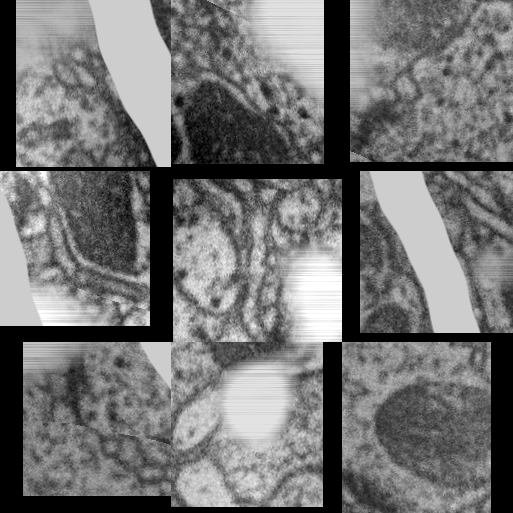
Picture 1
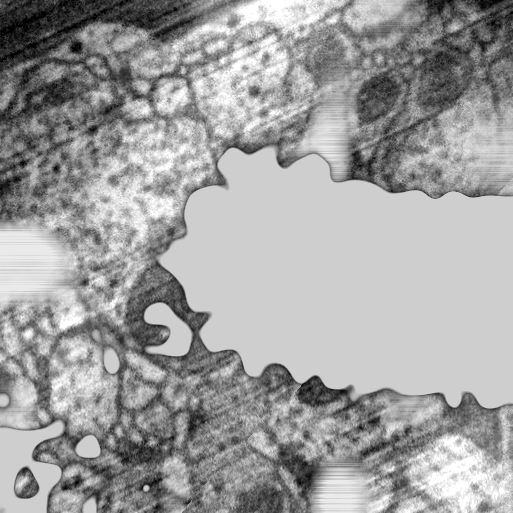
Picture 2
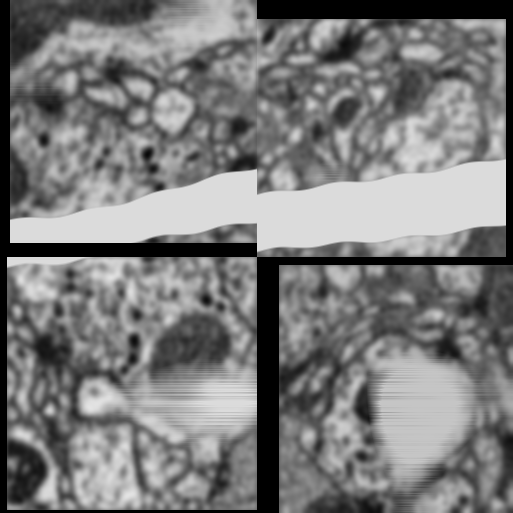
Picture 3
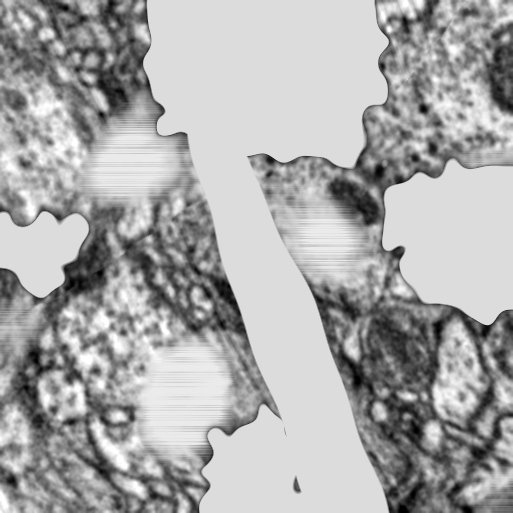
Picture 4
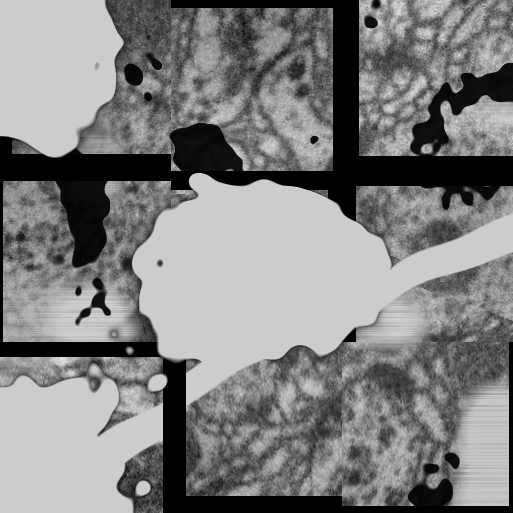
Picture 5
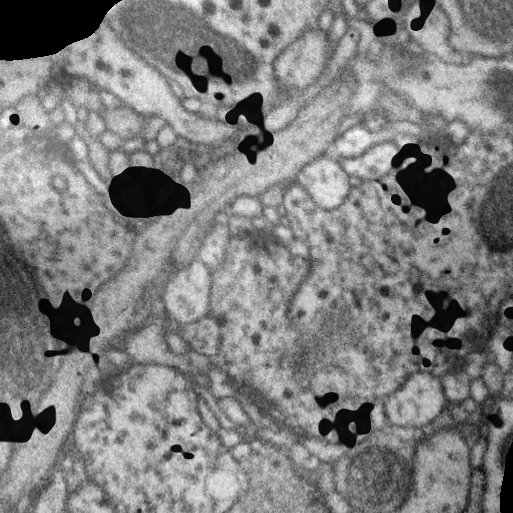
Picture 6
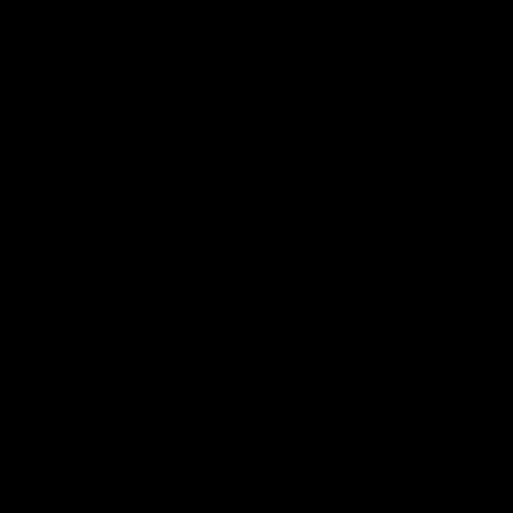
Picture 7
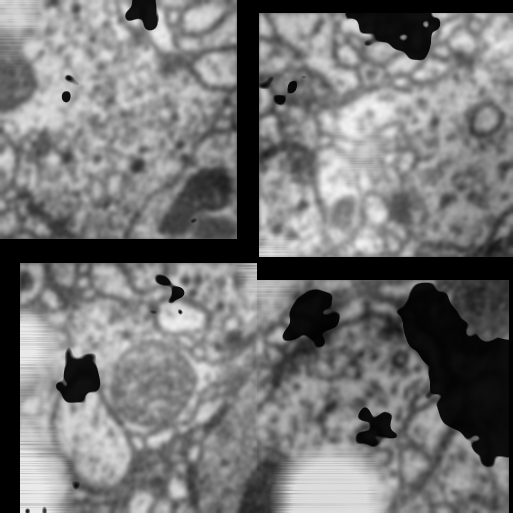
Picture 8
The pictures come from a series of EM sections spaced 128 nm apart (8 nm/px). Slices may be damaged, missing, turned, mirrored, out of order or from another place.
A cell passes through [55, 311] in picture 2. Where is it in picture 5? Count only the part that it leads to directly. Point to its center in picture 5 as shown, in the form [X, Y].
[135, 400]

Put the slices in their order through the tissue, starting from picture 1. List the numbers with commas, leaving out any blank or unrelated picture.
1, 5, 8, 4, 6, 3, 2

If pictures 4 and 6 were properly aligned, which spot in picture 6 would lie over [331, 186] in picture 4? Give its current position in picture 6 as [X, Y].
[315, 315]

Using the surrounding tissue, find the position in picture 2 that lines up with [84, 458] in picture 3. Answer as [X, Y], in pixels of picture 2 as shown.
[61, 382]

